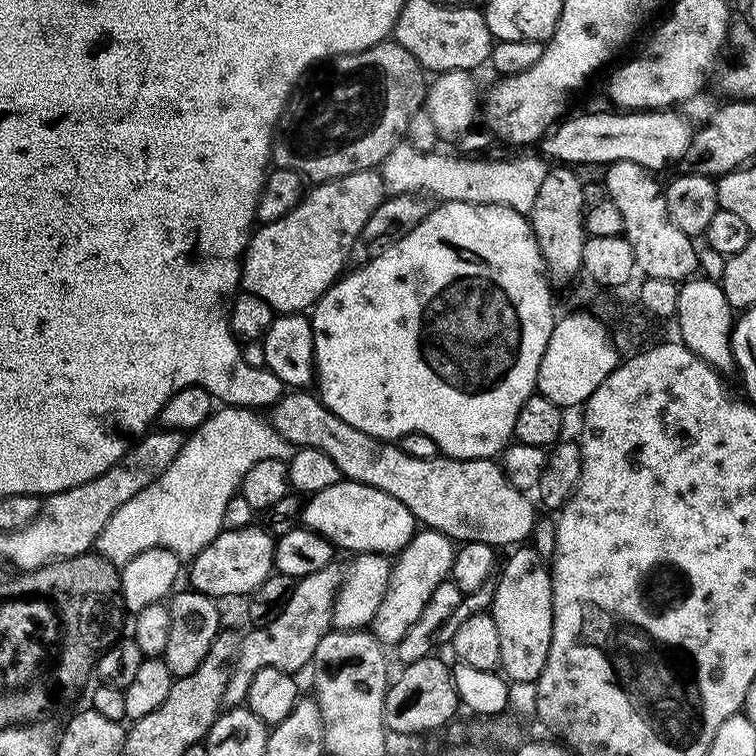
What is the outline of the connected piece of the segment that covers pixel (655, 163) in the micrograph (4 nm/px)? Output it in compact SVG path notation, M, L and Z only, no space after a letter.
M611 111L588 112L585 116L570 121L569 124L561 123L555 131L539 141L539 151L549 161L563 162L568 166L581 166L580 164L607 166L625 160L649 170L657 170L656 168L664 168L667 164L679 165L683 161L688 146L683 139L680 141L680 128L686 127L688 120L676 113L679 111Z

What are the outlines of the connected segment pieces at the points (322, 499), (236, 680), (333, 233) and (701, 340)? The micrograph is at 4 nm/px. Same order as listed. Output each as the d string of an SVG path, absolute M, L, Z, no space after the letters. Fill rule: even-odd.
M342 478L326 490L311 493L304 508L303 527L311 528L332 541L337 549L349 548L352 554L361 552L379 552L396 554L405 548L418 531L418 522L414 514L398 498L378 490L374 486L359 484Z
M333 562L314 571L306 577L297 579L294 594L290 594L290 602L265 628L253 627L252 632L244 632L240 641L238 662L230 674L230 682L226 682L224 704L240 706L247 701L250 682L260 670L277 668L283 672L300 674L304 667L313 663L318 642L333 627L332 606L336 601L336 592L344 581L344 572L339 563Z
M379 171L355 172L337 180L326 180L315 185L298 207L269 224L260 224L253 231L248 250L242 261L243 291L262 298L276 314L300 314L311 309L316 301L340 279L345 271L344 259L353 251L356 239L361 239L374 210L386 199L384 179Z
M689 278L680 284L678 294L678 310L674 324L680 327L679 339L698 358L715 368L721 374L733 371L732 358L732 326L734 309L726 302L726 294L719 283L703 278Z

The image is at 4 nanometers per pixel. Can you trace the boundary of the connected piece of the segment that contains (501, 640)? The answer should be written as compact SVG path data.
M520 546L513 552L516 553L509 558L501 574L498 574L498 590L494 594L490 615L494 618L494 626L498 626L499 667L502 669L503 675L512 682L530 683L535 682L540 677L546 666L546 658L550 654L552 573L549 565L536 553L532 546Z

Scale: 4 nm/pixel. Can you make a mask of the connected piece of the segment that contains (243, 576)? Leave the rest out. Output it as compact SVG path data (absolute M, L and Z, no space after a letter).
M257 526L224 528L192 561L191 587L213 598L247 597L273 575L276 540Z

